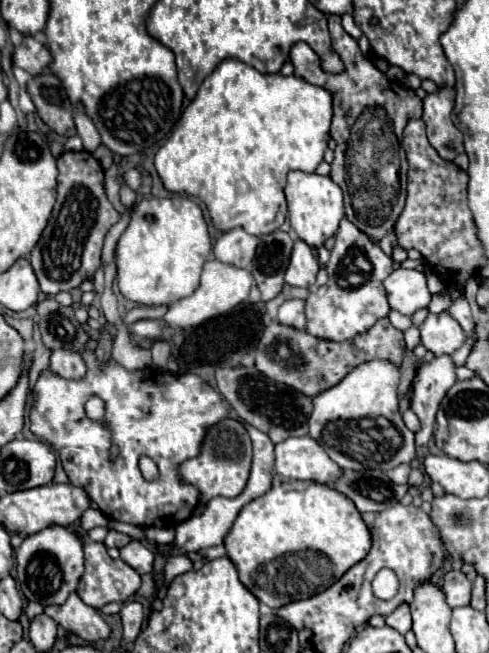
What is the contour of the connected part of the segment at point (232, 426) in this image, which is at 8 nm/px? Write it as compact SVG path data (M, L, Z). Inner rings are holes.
M224 418L222 422L214 424L202 444L200 456L186 460L180 466L180 478L188 484L194 484L202 492L202 500L208 502L214 496L224 496L224 498L234 498L238 496L250 476L250 464L252 464L252 444L250 436L246 434L244 426L240 420L234 418ZM216 452L226 452L226 454L216 454Z

